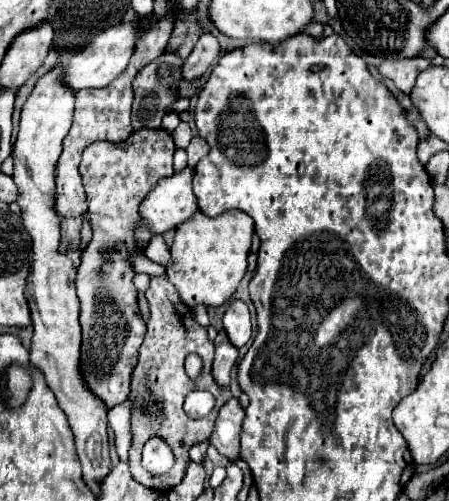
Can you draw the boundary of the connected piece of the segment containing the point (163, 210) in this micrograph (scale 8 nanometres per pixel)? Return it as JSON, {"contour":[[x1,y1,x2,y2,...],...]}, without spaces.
{"contour":[[186,167,178,173,174,173,168,179,162,179,156,189,146,195,144,203,140,205,140,213,142,213,142,223,136,229,136,237,138,237,138,247,146,247,152,235,160,235,166,233,168,229,176,229,178,225,182,225,184,221,188,221,194,213,198,211,198,201,194,197,192,191,192,169]]}

